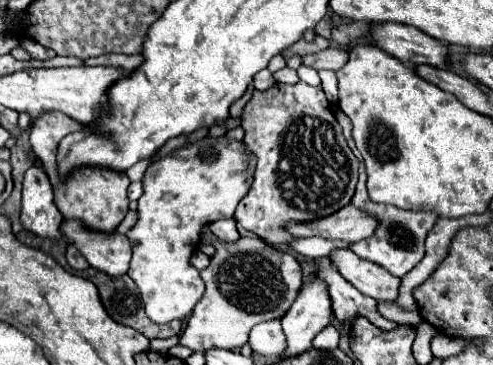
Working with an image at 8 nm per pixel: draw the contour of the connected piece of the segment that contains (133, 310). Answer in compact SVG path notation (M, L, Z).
M129 275L123 277L107 277L107 303L103 303L107 313L121 325L133 327L141 331L149 339L167 339L179 335L183 329L183 321L171 321L165 325L153 323L143 309L143 301L139 297L139 289Z

